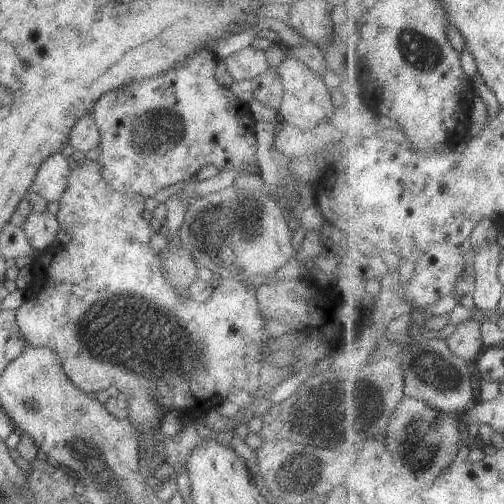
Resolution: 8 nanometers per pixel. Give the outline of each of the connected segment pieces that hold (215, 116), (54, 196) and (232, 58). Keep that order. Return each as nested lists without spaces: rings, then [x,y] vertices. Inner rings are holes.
[[[201,49],[190,56],[184,63],[179,65],[174,65],[172,69],[167,70],[167,72],[161,73],[160,75],[149,77],[143,80],[131,81],[129,84],[114,88],[109,92],[103,93],[93,105],[92,119],[97,125],[97,130],[99,131],[99,152],[100,155],[97,157],[96,161],[100,166],[101,178],[113,189],[121,194],[126,195],[141,195],[144,199],[152,197],[155,192],[161,190],[162,188],[167,188],[167,186],[173,186],[175,182],[179,180],[189,180],[189,178],[194,178],[196,172],[202,166],[212,164],[219,171],[233,171],[234,173],[239,173],[238,177],[245,174],[254,174],[246,170],[246,166],[257,166],[256,148],[257,141],[254,135],[254,124],[255,120],[252,117],[248,102],[241,102],[237,99],[235,94],[232,94],[228,88],[222,87],[217,79],[214,77],[214,70],[217,64],[217,58],[214,54],[205,49]]]
[[[61,153],[52,154],[40,162],[28,191],[35,192],[47,202],[57,203],[61,193],[65,190],[69,173],[67,158]]]
[[[251,45],[246,46],[230,54],[221,60],[224,62],[227,72],[233,80],[251,80],[254,76],[265,72],[268,69],[267,61],[263,51],[253,48]]]

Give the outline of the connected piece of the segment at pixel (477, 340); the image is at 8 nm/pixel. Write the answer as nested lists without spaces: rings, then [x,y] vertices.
[[[469,318],[458,325],[446,339],[449,348],[470,364],[474,359],[477,360],[485,348],[481,327],[481,323]]]

